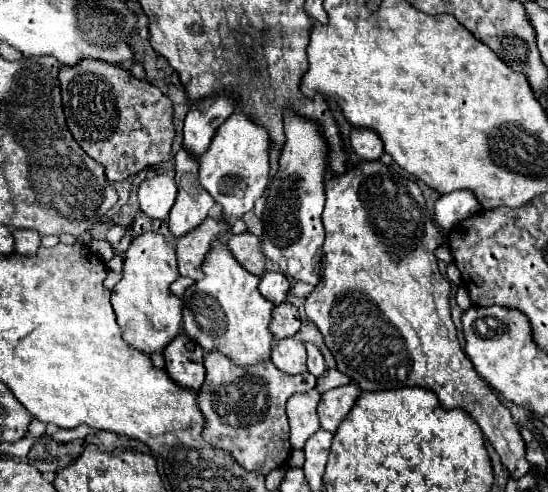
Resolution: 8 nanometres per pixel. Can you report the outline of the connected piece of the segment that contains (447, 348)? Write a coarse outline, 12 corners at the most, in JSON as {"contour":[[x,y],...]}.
{"contour":[[325,182],[305,312],[365,392],[465,408],[511,476],[517,424],[459,346],[417,182]]}

